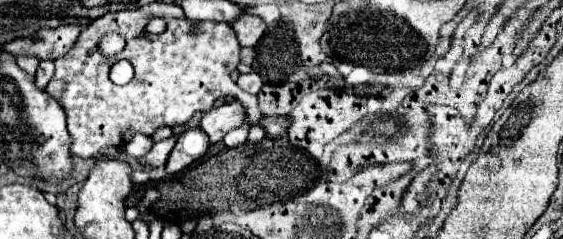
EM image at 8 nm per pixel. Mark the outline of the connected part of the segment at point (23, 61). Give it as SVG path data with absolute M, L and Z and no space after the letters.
M18 56L16 62L22 70L35 77L39 64L39 60L36 57Z

